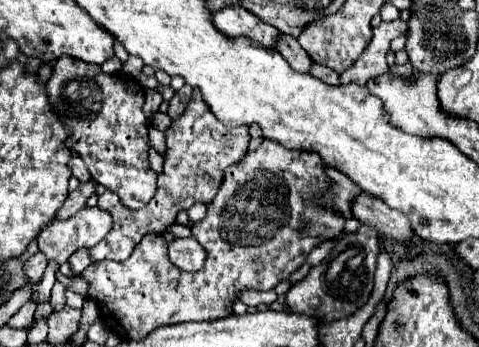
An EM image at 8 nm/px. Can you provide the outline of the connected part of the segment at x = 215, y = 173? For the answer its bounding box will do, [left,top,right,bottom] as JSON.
[68,90,248,274]

